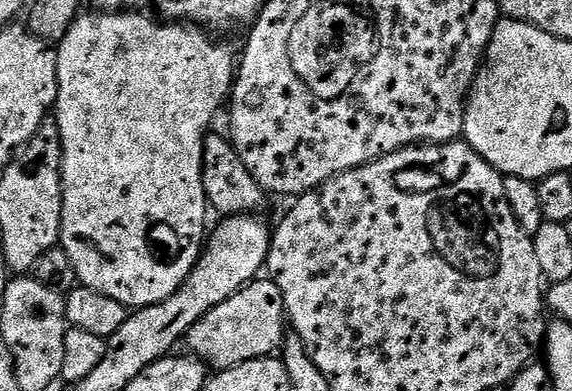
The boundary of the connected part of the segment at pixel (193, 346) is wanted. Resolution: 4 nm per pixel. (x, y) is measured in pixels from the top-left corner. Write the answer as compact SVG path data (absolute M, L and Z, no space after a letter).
M257 279L239 289L230 299L218 303L198 323L188 328L187 352L200 358L205 365L219 371L238 367L238 363L253 361L259 357L273 356L281 348L286 336L286 314L282 291L274 282Z

